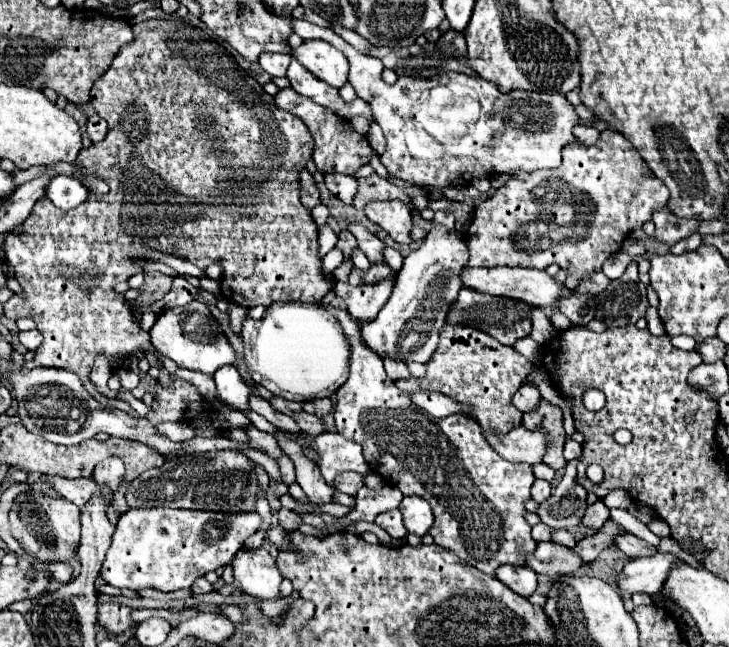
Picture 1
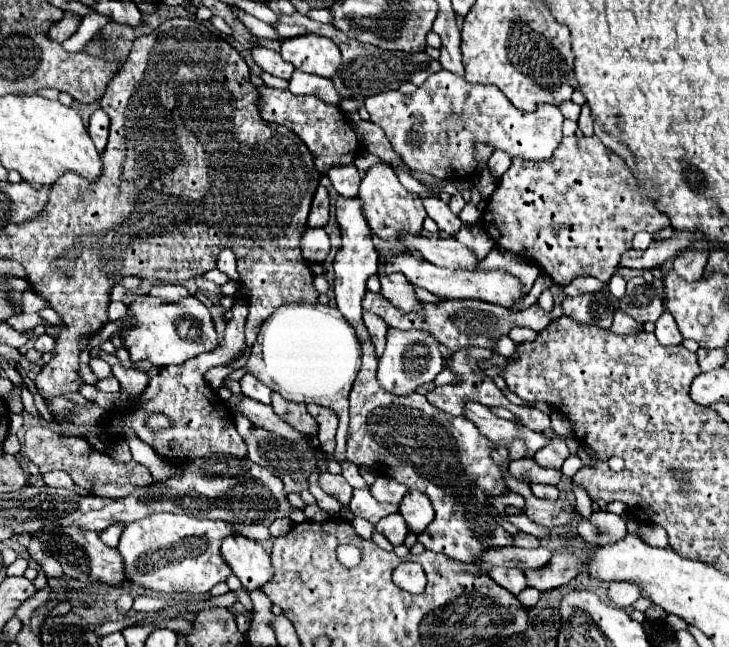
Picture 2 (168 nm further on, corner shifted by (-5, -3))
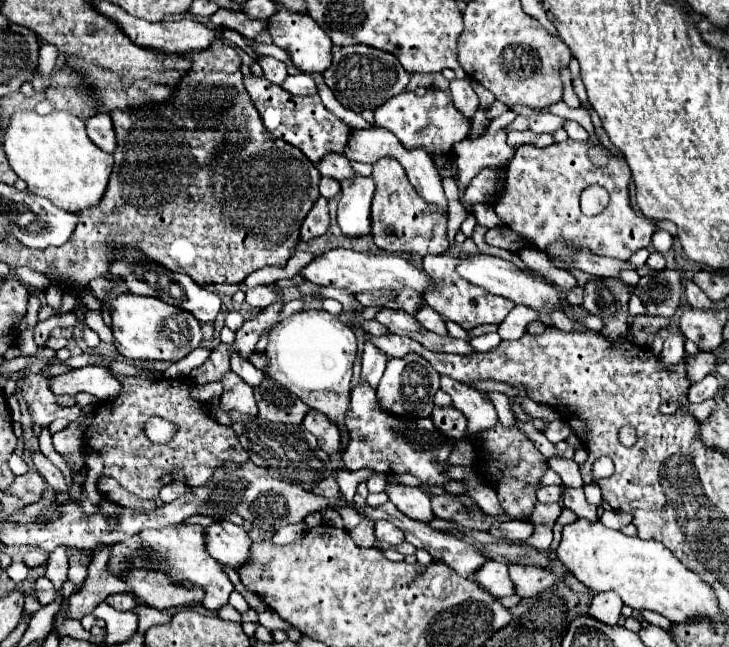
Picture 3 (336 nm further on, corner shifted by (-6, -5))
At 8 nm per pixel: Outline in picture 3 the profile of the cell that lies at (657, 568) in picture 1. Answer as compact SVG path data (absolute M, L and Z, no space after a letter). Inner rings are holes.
M596 593L588 609L588 615L606 625L618 625L622 605L624 603L620 603L620 597L616 597L616 593Z

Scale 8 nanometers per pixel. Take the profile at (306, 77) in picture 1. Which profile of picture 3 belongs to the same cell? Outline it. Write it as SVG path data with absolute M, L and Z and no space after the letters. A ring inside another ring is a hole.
M300 73L300 75L290 75L284 79L282 89L286 89L292 95L314 95L316 93L316 83L310 75Z

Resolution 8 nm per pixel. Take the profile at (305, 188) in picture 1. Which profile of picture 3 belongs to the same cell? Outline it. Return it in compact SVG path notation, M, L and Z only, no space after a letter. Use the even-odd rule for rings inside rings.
M320 197L312 211L306 215L306 219L302 221L300 227L300 241L310 241L314 237L320 237L326 233L330 225L330 217L328 217L328 201L324 201L324 197Z

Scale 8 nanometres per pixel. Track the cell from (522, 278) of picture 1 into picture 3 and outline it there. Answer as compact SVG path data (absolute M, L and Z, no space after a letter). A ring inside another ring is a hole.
M334 249L326 251L322 255L316 255L302 271L300 275L316 285L330 285L330 287L340 287L348 289L354 295L360 291L372 291L372 289L426 289L432 291L436 283L432 277L428 277L424 271L416 269L410 261L406 261L400 255L366 255L366 253L356 253L348 249Z

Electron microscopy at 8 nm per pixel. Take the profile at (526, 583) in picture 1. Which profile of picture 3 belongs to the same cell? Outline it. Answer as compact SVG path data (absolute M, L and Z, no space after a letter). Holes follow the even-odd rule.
M486 561L474 575L476 583L482 585L484 589L488 589L488 593L492 593L494 597L506 597L506 595L514 595L512 589L512 581L508 577L508 567L504 567L502 563L496 561Z

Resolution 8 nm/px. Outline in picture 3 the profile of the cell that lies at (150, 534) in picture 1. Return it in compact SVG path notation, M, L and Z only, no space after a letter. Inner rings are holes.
M176 525L176 527L162 527L162 529L144 529L138 535L144 539L144 545L152 549L158 571L166 573L176 583L190 581L194 585L200 585L206 591L206 597L202 601L206 609L220 611L228 603L228 597L234 591L234 585L230 583L228 575L222 571L222 565L218 561L212 561L212 557L208 557L208 551L204 549L204 527Z

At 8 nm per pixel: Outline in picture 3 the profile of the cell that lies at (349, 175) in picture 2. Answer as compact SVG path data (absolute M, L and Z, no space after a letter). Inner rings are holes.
M328 153L328 157L322 157L316 163L316 167L324 177L332 177L336 181L344 181L344 179L350 179L354 175L350 161L340 153Z

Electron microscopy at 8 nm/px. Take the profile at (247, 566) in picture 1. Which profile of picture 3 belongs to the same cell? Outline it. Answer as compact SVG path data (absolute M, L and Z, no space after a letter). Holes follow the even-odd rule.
M218 521L204 529L204 545L208 553L222 565L238 569L250 557L248 533L230 521Z

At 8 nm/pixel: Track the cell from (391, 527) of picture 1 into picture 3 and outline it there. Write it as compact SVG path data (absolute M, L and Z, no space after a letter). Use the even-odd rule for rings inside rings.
M376 521L376 539L390 545L400 545L404 541L404 533L390 521Z

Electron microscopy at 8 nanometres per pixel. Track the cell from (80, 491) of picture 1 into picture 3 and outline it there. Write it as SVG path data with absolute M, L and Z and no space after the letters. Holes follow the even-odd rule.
M32 453L32 463L36 463L36 471L46 479L46 483L54 489L54 493L64 493L64 491L66 491L64 475L62 475L60 469L54 467L46 457L38 457L38 459L34 461L34 453Z

